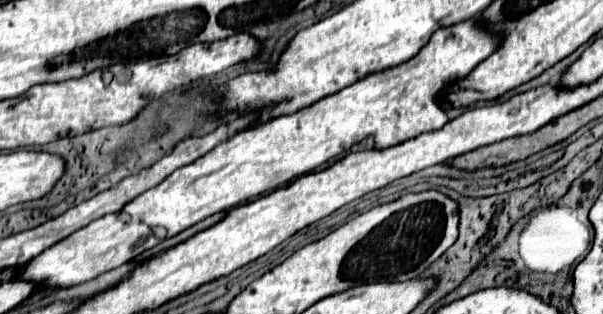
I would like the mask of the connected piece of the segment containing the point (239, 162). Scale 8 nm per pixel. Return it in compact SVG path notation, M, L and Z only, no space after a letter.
M476 20L440 28L412 60L372 72L294 114L234 134L202 158L174 170L162 184L140 194L120 212L106 214L50 246L22 266L16 278L34 282L38 290L74 288L112 268L132 262L138 254L216 212L226 212L250 198L276 190L292 178L310 174L366 136L374 136L374 148L384 150L424 132L440 130L450 118L436 102L438 92L470 74L498 48L498 44L500 38L488 34Z

